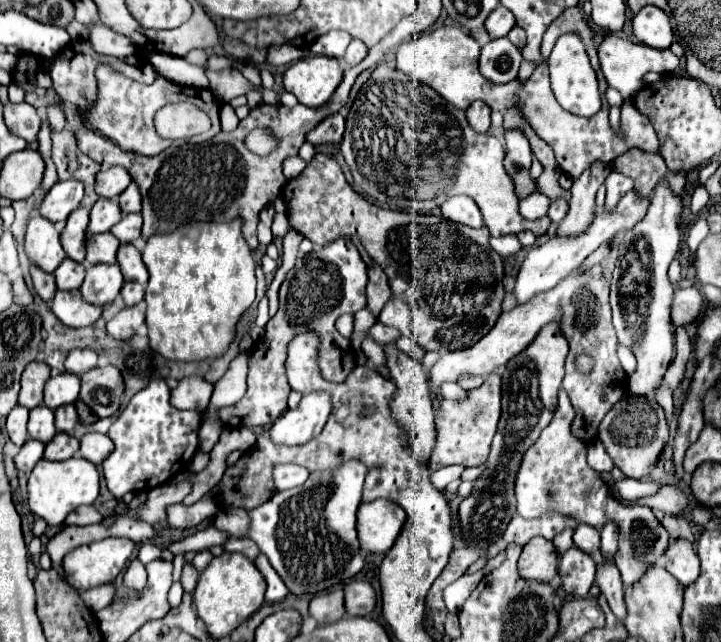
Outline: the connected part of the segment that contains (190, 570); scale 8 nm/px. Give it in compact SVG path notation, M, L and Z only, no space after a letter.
M184 565L184 569L182 569L182 587L188 595L194 593L196 581L198 581L198 573L196 573L194 565Z

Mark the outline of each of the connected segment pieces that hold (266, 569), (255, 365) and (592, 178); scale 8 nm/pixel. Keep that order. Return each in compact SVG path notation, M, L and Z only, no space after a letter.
M260 555L256 559L256 567L260 569L260 573L264 575L268 589L266 589L266 603L276 603L280 599L284 599L288 595L288 587L284 585L284 581L278 577L278 573L272 569L272 565L268 563L268 559L264 555Z
M338 239L336 243L330 243L318 251L312 251L308 255L304 255L302 259L296 259L296 265L288 271L282 287L280 287L280 307L278 313L268 321L266 325L266 335L264 339L260 339L258 343L254 343L254 351L250 355L248 361L248 391L246 395L232 407L224 407L220 409L220 419L224 425L230 427L238 427L238 425L246 425L246 427L264 427L264 425L272 425L284 411L286 411L286 399L288 399L288 381L286 381L286 373L284 373L284 361L286 361L286 349L288 343L294 339L294 335L302 333L302 331L316 331L318 339L320 339L320 371L328 381L340 383L348 377L348 373L354 369L354 363L350 361L352 357L352 345L350 339L342 337L338 333L338 329L334 327L336 319L344 313L356 313L360 309L366 307L366 285L368 285L368 269L364 265L364 261L360 259L358 249L348 241L348 239Z
M596 161L590 169L586 169L578 179L574 179L572 185L572 197L570 197L570 209L566 217L558 225L558 235L576 235L588 227L588 221L592 221L594 213L594 195L598 187L606 181L610 175L610 165L602 165Z

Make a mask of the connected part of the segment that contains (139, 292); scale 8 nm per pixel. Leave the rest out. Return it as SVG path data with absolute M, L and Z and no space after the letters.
M126 283L122 287L122 299L124 303L130 307L130 305L138 305L140 301L144 301L144 287L140 283Z

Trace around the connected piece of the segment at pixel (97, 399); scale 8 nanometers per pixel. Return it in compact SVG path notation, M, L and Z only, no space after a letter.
M114 365L96 367L82 375L80 399L98 417L112 417L120 409L122 393L124 393L122 373Z

